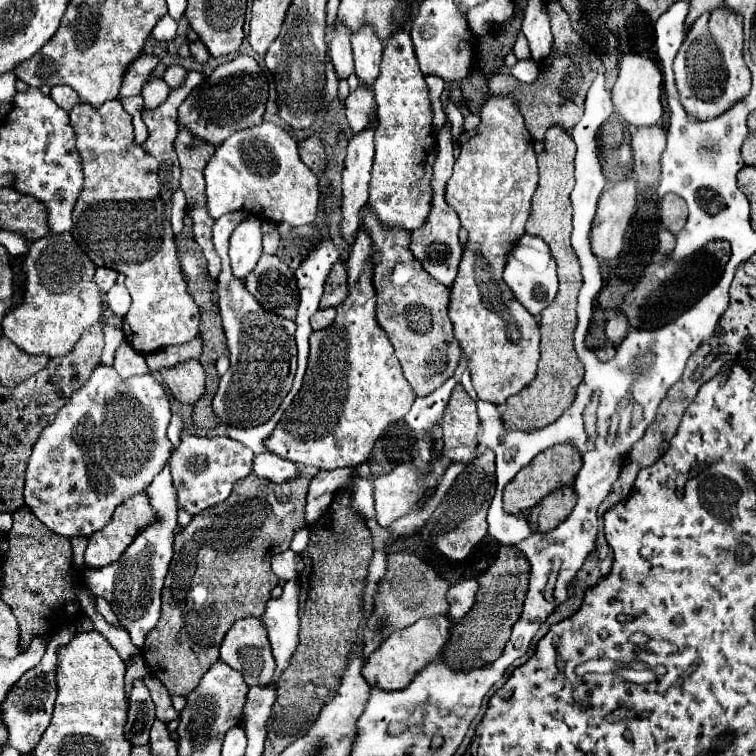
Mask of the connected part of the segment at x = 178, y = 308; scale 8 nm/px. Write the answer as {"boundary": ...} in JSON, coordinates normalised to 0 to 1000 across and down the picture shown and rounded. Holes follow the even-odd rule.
{"boundary":[[[249,94],[246,110],[235,118],[225,120],[225,128],[209,142],[209,144],[190,144],[188,157],[198,171],[196,189],[188,194],[177,192],[177,173],[172,163],[172,152],[161,144],[161,136],[156,131],[140,134],[135,142],[124,144],[122,139],[103,136],[90,152],[93,165],[101,179],[101,197],[108,216],[111,229],[111,250],[98,271],[95,279],[95,311],[108,324],[111,335],[119,340],[124,351],[138,351],[138,340],[143,345],[143,353],[151,353],[151,358],[167,364],[167,380],[175,390],[175,403],[169,417],[164,419],[161,438],[167,443],[167,451],[185,464],[188,470],[196,470],[201,464],[209,464],[214,459],[225,456],[241,456],[254,451],[262,443],[265,430],[265,409],[246,385],[246,372],[238,356],[235,332],[230,321],[230,306],[225,298],[225,258],[238,250],[238,218],[230,200],[230,184],[235,179],[235,142],[249,128],[249,123],[270,107],[270,99],[259,94]],[[151,340],[175,340],[177,345],[153,345]]]}

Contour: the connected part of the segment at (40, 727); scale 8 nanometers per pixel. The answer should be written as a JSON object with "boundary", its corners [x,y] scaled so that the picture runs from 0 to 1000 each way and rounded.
{"boundary":[[[90,827],[77,832],[66,843],[56,874],[29,893],[29,898],[13,911],[13,917],[11,917],[11,922],[8,922],[5,933],[3,933],[3,954],[8,956],[11,970],[13,970],[11,985],[21,988],[29,999],[37,999],[37,996],[45,993],[45,988],[50,985],[56,970],[66,959],[66,948],[69,948],[69,938],[71,938],[71,927],[74,927],[74,917],[77,917],[77,909],[74,909],[77,858],[82,853],[90,853],[90,848],[98,843],[98,837],[101,837],[101,832],[90,829]]]}

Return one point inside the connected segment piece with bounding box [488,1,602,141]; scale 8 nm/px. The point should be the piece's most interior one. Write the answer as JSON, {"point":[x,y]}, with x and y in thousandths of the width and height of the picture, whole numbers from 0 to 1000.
{"point":[737,128]}

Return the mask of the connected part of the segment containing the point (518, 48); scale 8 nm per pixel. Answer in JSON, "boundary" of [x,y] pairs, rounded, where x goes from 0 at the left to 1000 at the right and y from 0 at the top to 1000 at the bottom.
{"boundary":[[[690,42],[685,45],[683,60],[680,60],[677,70],[683,73],[683,78],[701,78],[701,65],[698,65],[698,54],[696,54],[696,49]]]}

